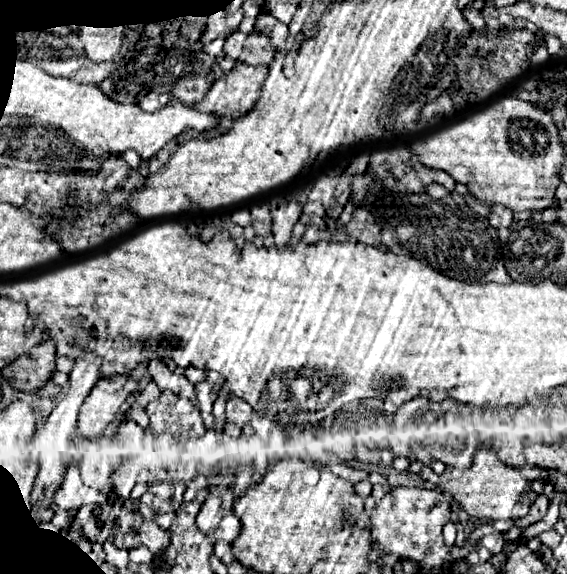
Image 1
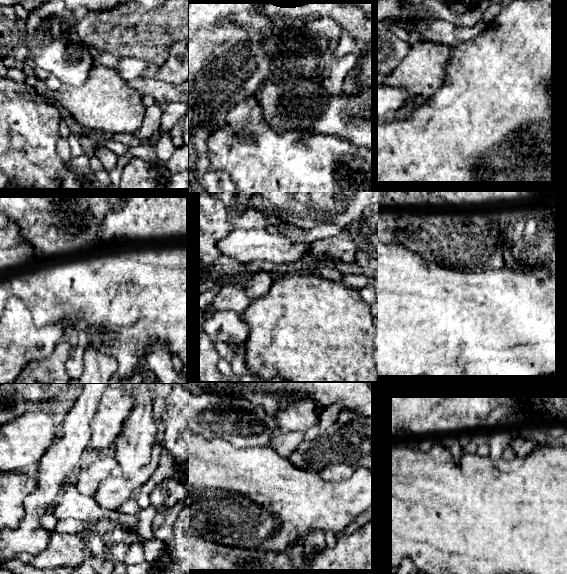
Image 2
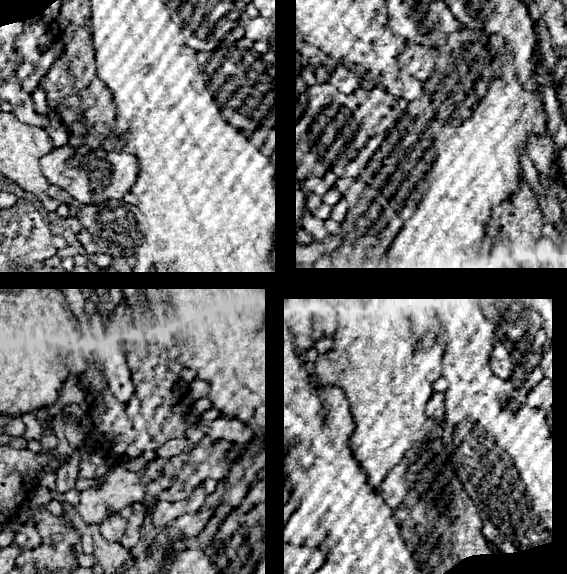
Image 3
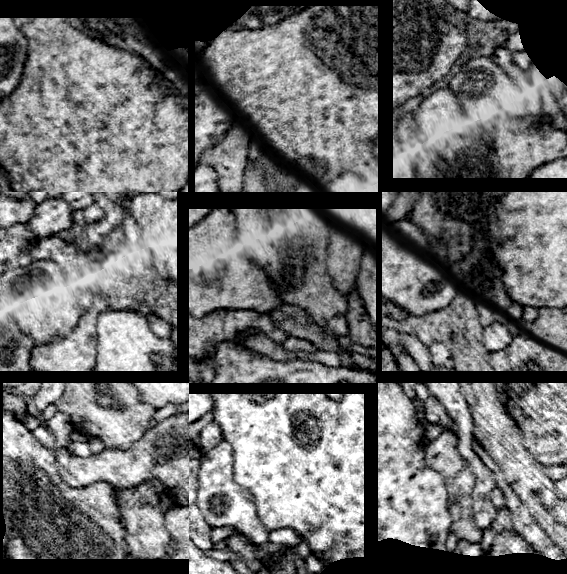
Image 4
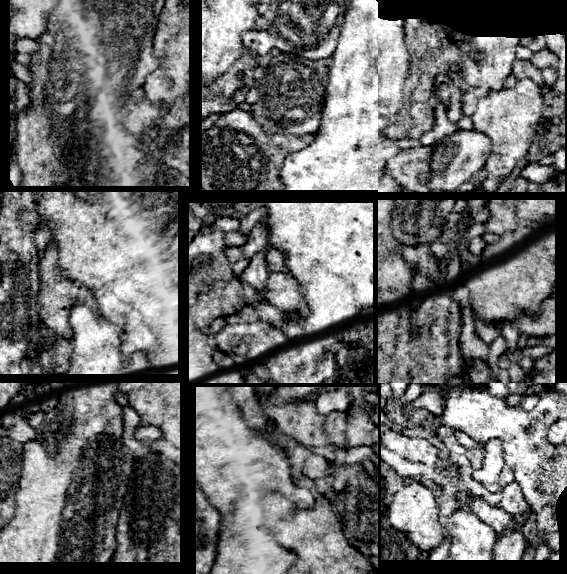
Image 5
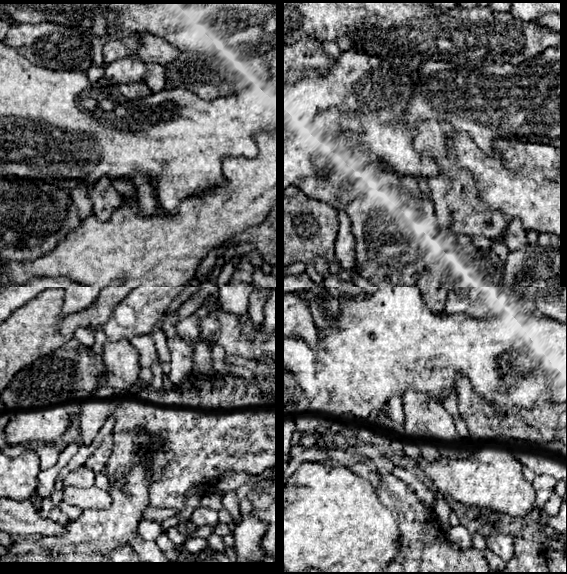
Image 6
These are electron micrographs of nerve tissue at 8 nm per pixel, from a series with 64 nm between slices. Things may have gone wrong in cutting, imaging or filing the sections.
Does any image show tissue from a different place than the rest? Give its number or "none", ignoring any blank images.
4

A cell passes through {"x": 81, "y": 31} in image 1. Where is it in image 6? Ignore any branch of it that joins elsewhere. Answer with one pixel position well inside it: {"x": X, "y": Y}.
{"x": 152, "y": 49}

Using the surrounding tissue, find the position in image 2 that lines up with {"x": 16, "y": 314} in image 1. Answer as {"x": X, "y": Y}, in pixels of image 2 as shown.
{"x": 27, "y": 322}

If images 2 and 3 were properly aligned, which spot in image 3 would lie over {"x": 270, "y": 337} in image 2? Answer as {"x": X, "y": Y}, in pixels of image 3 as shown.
{"x": 25, "y": 392}

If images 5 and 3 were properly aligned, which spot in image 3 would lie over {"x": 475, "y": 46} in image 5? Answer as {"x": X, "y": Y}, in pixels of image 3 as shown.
{"x": 32, "y": 68}

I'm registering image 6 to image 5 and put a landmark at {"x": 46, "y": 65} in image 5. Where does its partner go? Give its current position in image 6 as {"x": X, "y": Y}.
{"x": 484, "y": 19}

